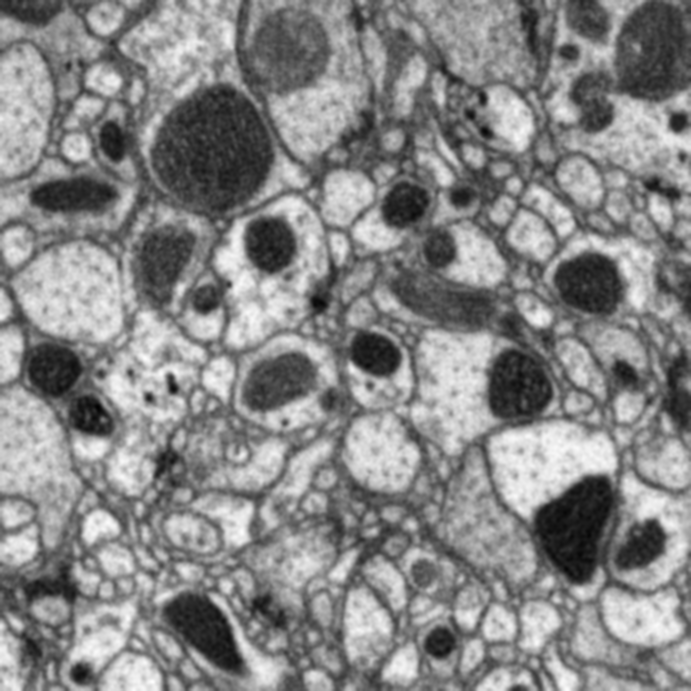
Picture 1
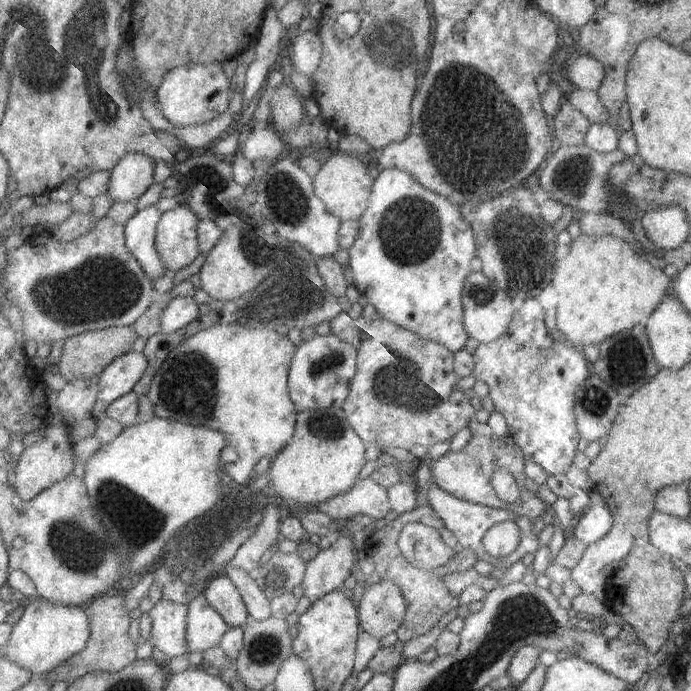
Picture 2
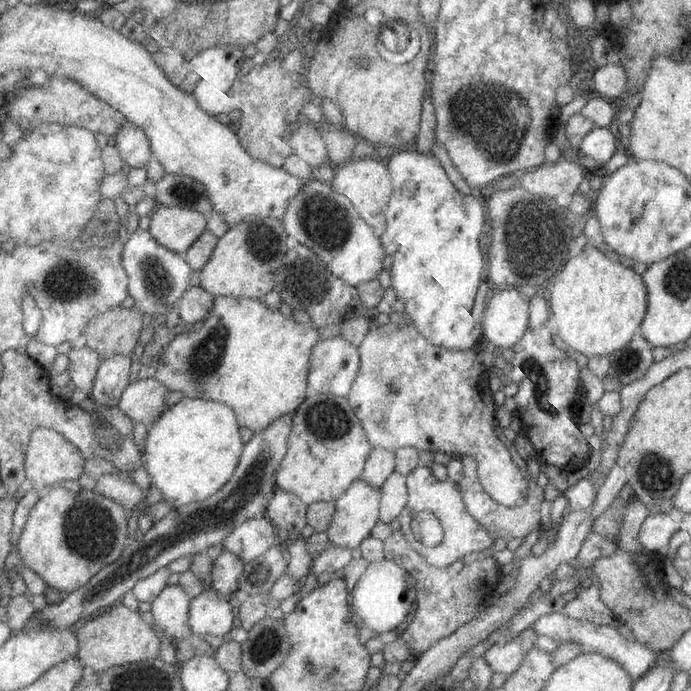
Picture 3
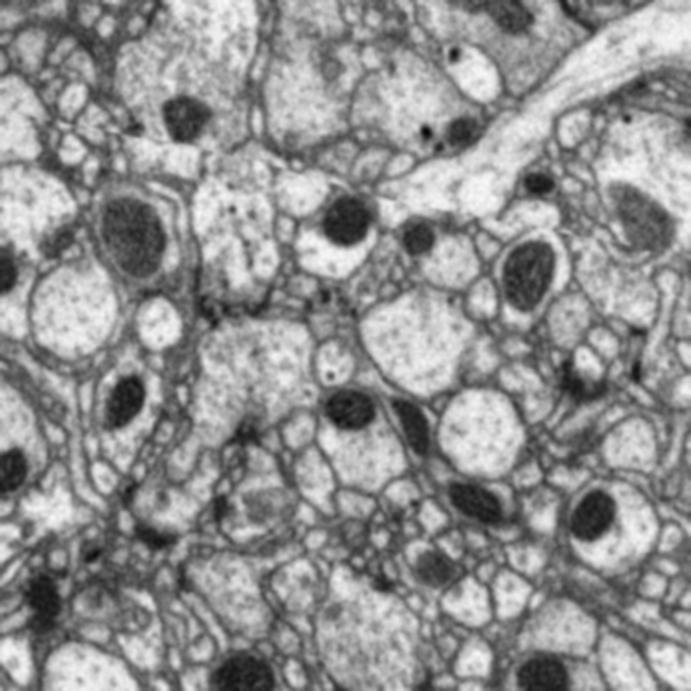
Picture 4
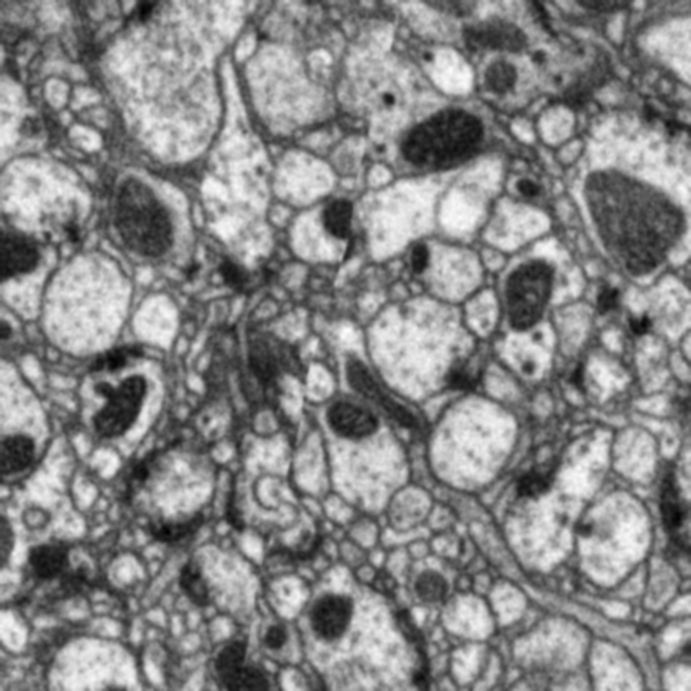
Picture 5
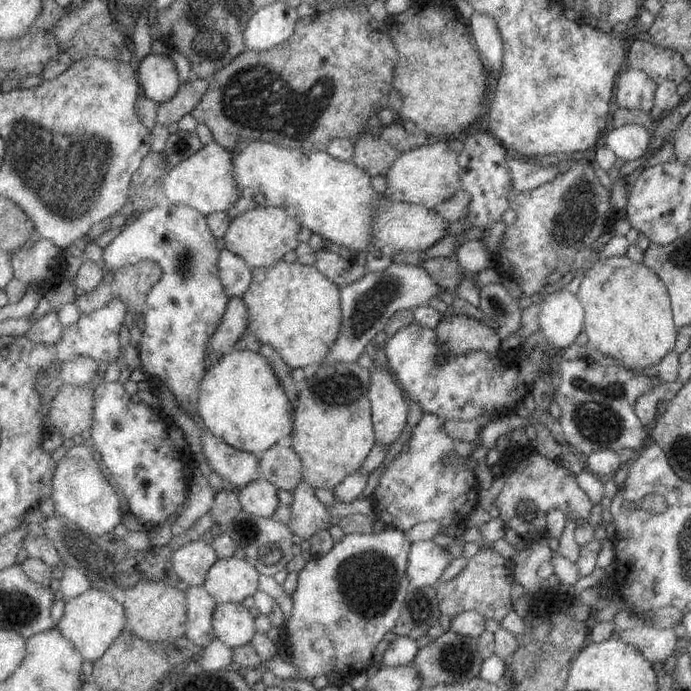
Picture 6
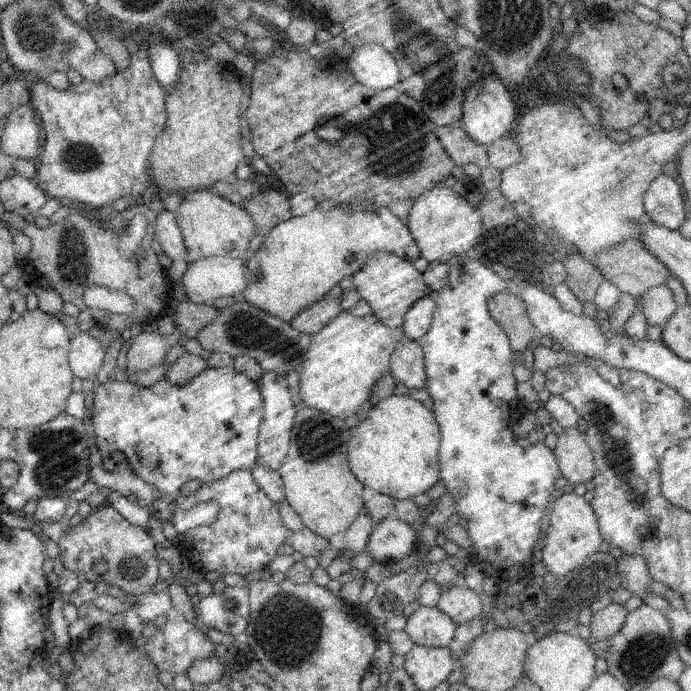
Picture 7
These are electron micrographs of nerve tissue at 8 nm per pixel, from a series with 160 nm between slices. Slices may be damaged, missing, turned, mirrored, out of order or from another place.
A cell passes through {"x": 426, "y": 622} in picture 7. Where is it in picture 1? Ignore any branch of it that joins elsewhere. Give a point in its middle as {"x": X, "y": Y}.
{"x": 498, "y": 626}

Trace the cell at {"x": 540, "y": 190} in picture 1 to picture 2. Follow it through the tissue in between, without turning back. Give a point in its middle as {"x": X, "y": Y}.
{"x": 142, "y": 231}

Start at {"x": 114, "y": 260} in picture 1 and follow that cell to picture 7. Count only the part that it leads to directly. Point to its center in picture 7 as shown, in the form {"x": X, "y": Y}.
{"x": 24, "y": 379}

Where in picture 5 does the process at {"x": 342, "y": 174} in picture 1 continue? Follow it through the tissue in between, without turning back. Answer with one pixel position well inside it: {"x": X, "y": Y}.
{"x": 298, "y": 178}

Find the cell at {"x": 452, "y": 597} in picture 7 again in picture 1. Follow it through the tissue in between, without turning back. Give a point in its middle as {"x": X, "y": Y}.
{"x": 537, "y": 621}

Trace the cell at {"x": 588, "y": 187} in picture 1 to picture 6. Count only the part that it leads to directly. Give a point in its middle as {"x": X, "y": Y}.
{"x": 160, "y": 79}

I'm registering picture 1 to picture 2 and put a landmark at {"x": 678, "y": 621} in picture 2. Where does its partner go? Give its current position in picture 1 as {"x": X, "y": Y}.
{"x": 23, "y": 612}

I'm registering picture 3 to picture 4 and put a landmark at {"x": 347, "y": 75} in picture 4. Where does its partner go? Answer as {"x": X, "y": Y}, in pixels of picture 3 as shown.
{"x": 345, "y": 66}

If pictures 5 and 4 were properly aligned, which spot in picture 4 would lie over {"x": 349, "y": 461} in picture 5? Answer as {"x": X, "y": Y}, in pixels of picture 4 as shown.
{"x": 342, "y": 447}

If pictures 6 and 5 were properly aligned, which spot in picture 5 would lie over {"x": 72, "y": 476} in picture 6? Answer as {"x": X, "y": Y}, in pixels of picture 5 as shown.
{"x": 621, "y": 514}

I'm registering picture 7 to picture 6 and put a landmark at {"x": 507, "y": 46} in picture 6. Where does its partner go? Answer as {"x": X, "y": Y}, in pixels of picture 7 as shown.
{"x": 149, "y": 98}

